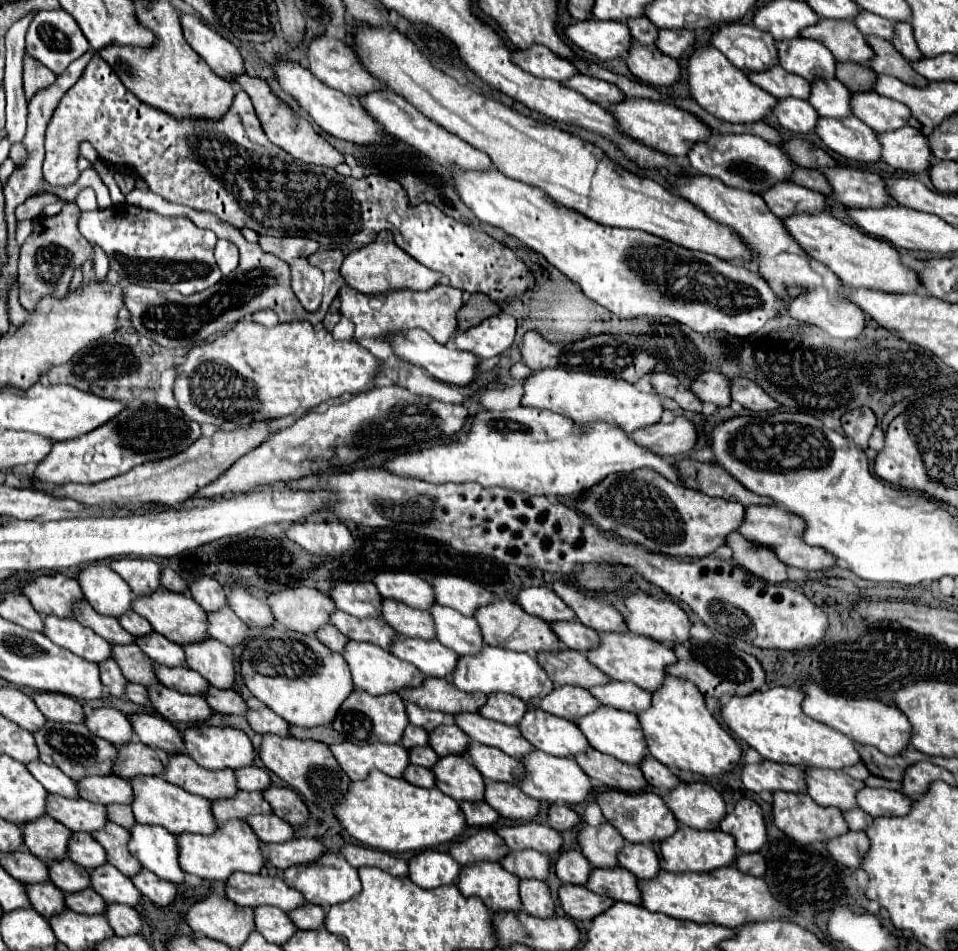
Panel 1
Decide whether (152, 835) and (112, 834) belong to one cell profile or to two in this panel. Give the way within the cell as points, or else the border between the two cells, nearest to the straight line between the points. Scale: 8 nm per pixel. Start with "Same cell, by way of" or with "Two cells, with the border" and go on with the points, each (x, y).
Two cells, with the border (130, 831), (128, 849), (141, 862), (144, 869)

